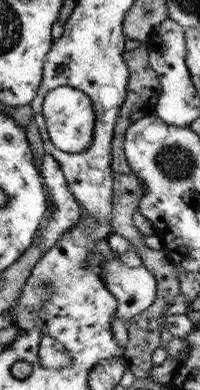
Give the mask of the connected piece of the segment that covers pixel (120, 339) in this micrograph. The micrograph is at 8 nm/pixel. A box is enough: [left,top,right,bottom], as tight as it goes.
[102,256,157,347]

